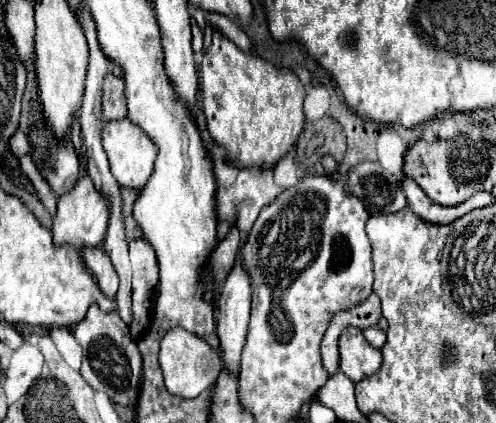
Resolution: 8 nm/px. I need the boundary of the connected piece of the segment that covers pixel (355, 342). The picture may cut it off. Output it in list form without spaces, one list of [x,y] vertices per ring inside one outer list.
[[[348,327],[342,331],[338,339],[338,349],[340,349],[340,371],[352,383],[358,383],[364,377],[376,373],[376,369],[380,369],[382,353],[374,349],[364,339],[364,333],[356,327]]]

